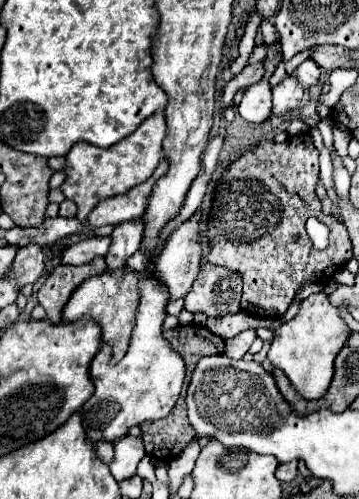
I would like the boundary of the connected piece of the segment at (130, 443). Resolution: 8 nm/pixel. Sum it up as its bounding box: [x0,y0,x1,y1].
[109,437,145,481]

